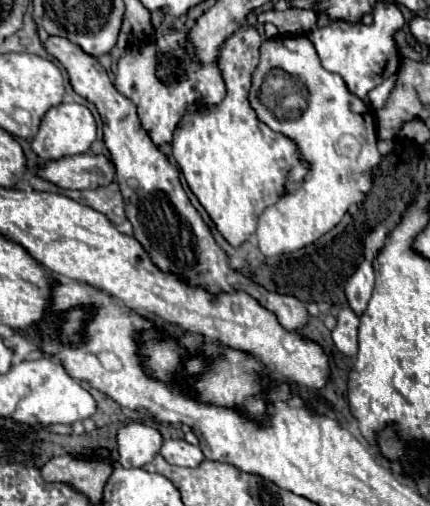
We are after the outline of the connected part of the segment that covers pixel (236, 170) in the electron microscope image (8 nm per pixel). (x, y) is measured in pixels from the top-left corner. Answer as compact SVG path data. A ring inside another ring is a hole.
M247 23L239 25L239 29L231 37L225 39L225 43L217 55L217 65L223 75L227 95L217 105L207 105L207 103L189 105L181 123L177 125L177 129L173 133L173 143L171 143L173 157L175 157L177 165L181 167L181 173L185 175L189 189L195 193L199 203L205 207L205 211L217 225L219 233L233 247L239 247L255 233L257 217L283 195L285 175L291 167L295 167L299 163L297 147L293 145L293 141L289 141L281 133L273 133L265 123L261 123L257 119L253 109L249 109L249 101L247 101L249 77L259 61L259 45L261 45L259 31Z

